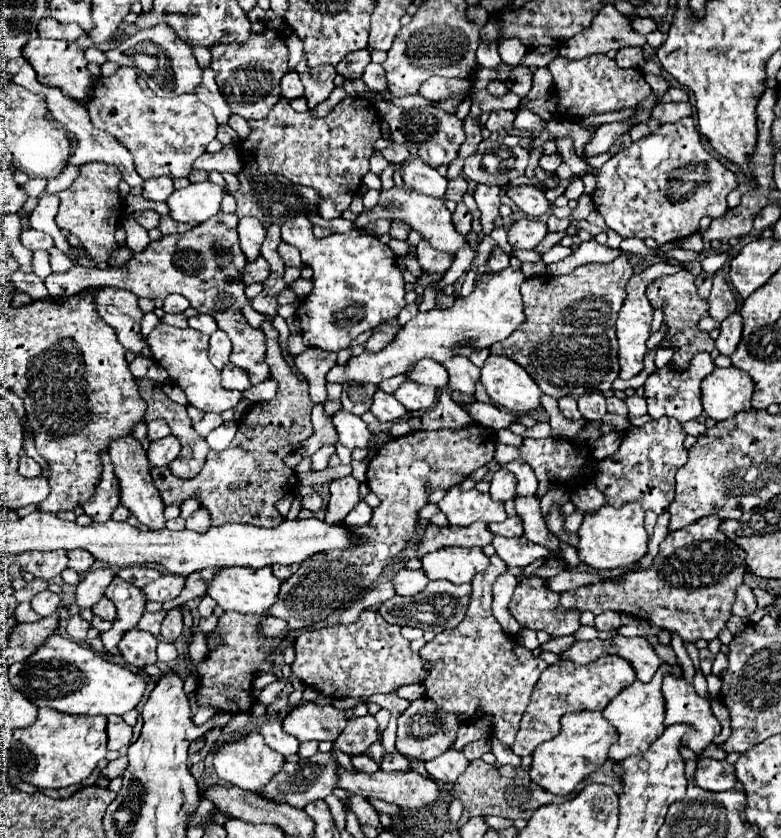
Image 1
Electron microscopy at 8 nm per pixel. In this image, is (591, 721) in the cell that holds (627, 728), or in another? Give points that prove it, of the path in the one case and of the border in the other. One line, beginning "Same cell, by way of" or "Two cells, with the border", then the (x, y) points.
Two cells, with the border (602, 713), (605, 721), (611, 722), (613, 729), (617, 730), (617, 742), (610, 746), (607, 753), (609, 759)

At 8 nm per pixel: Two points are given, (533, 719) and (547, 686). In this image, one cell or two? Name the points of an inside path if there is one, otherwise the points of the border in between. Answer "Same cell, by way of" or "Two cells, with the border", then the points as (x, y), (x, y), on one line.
Same cell, by way of (543, 713), (545, 704)

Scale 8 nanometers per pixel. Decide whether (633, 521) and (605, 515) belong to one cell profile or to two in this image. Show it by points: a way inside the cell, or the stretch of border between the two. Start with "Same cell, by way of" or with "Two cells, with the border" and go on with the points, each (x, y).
Same cell, by way of (632, 522)

